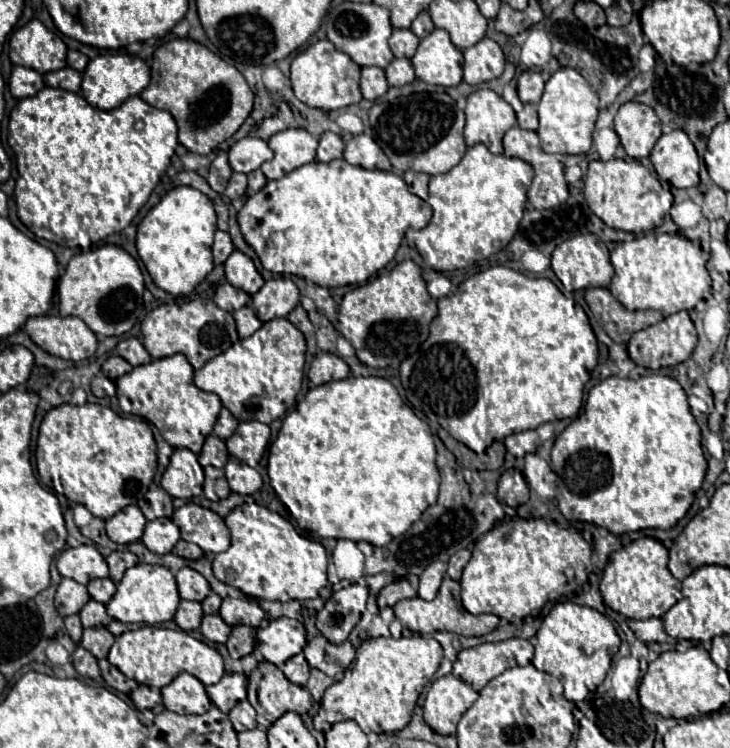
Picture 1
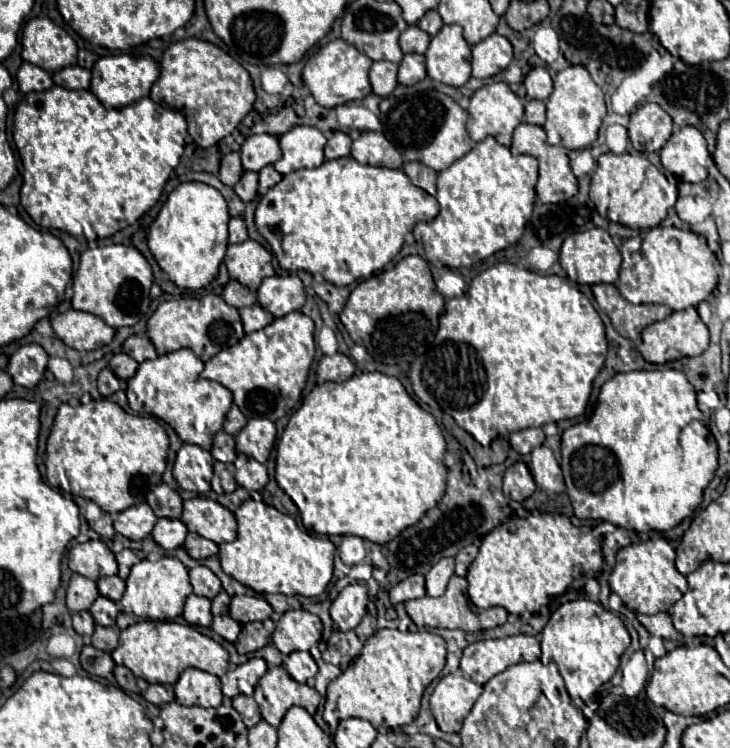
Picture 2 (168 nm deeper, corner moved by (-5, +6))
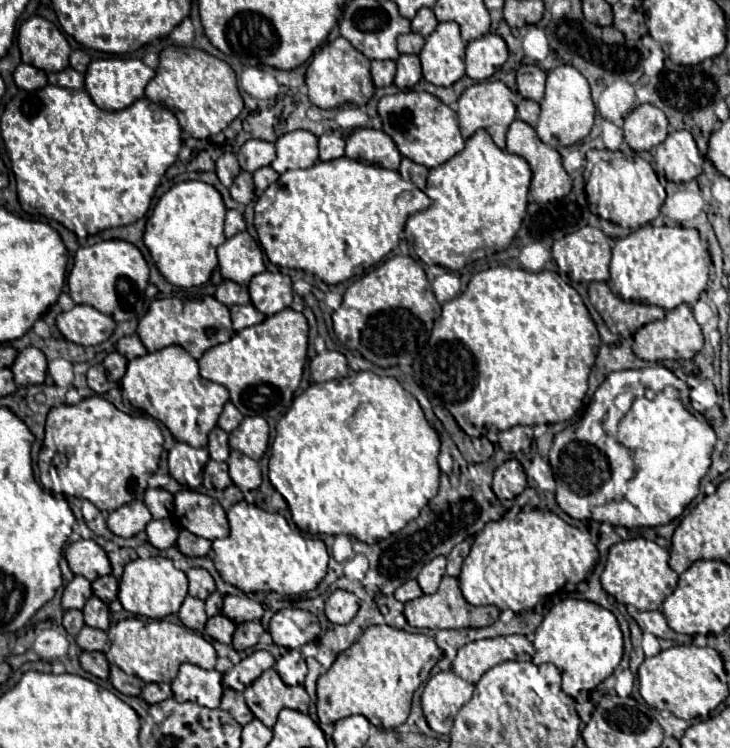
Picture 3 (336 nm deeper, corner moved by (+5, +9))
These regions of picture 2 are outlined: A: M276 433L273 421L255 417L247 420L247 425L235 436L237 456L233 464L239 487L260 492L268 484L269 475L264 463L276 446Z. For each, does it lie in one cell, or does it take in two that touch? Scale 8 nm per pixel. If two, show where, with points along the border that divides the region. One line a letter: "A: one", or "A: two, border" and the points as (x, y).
A: two, border (237, 452), (247, 454), (263, 464)

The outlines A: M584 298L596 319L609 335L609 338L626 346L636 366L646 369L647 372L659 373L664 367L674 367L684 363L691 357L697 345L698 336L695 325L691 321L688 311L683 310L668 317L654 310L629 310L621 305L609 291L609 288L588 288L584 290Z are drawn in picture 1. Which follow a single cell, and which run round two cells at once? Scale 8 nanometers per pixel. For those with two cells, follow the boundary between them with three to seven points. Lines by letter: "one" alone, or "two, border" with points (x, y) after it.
A: two, border (665, 318), (637, 330), (628, 339), (626, 345)

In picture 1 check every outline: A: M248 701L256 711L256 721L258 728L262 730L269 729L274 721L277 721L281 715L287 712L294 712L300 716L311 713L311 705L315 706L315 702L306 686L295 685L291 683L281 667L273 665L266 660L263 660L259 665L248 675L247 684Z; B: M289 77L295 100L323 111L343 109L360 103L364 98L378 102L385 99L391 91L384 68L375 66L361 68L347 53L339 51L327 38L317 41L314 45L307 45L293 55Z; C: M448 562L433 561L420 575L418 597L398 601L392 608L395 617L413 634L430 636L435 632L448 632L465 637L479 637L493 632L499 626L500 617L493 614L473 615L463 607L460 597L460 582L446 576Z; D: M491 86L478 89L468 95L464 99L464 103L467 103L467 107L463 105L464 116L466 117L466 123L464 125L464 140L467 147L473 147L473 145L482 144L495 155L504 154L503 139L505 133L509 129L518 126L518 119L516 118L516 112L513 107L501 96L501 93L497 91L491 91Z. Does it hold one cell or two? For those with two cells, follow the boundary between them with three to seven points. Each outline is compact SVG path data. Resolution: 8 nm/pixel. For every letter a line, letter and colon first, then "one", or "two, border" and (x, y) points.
A: one
B: two, border (361, 68), (359, 89), (364, 97)
C: two, border (445, 575), (441, 579), (436, 595), (432, 599), (424, 600), (420, 596), (418, 597)
D: one

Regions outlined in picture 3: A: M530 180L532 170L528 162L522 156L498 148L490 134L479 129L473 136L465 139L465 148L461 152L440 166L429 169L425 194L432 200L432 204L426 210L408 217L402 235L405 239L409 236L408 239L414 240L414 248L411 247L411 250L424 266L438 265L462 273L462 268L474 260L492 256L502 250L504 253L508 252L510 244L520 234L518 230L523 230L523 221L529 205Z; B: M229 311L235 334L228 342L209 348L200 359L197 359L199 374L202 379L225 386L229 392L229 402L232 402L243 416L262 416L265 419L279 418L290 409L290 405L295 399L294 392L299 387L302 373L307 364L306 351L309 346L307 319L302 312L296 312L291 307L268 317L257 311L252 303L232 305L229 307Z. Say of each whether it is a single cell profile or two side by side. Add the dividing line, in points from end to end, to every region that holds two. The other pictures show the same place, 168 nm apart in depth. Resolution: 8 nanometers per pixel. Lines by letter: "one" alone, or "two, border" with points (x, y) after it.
A: one
B: two, border (267, 317), (254, 325), (244, 327), (235, 332)

